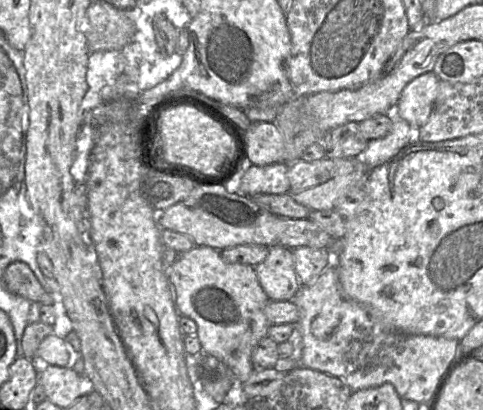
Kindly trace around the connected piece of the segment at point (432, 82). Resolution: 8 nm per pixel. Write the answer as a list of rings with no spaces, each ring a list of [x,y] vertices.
[[[431,71],[413,79],[403,89],[394,112],[413,128],[425,125],[438,95],[439,79]]]

